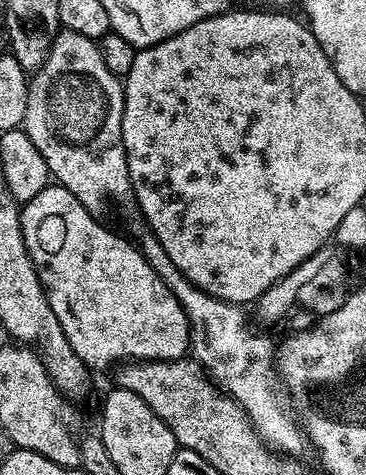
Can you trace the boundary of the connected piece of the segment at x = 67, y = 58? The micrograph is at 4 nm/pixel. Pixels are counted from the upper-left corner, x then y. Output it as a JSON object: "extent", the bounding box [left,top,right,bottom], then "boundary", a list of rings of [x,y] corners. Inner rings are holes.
{"extent":[22,28,305,454],"boundary":[[[63,28],[51,44],[51,49],[47,51],[47,57],[39,68],[34,69],[30,77],[28,88],[28,109],[22,127],[33,138],[33,146],[41,150],[41,158],[45,158],[48,173],[53,177],[54,183],[60,184],[69,194],[81,202],[91,211],[92,216],[99,218],[102,212],[119,212],[123,219],[126,235],[130,237],[140,254],[153,266],[153,270],[169,286],[169,290],[181,302],[181,306],[187,315],[189,330],[191,331],[190,355],[198,360],[206,368],[207,373],[227,395],[232,396],[235,401],[245,410],[245,414],[251,419],[251,424],[259,432],[260,436],[267,441],[273,448],[285,454],[295,454],[299,447],[304,447],[305,440],[297,427],[296,421],[287,417],[287,412],[283,409],[283,404],[279,401],[279,396],[275,393],[273,378],[273,344],[263,336],[251,332],[243,318],[244,309],[237,304],[230,304],[224,300],[218,300],[212,296],[207,296],[165,254],[165,246],[157,242],[153,230],[137,215],[137,205],[135,202],[135,191],[131,188],[129,178],[129,166],[127,165],[127,155],[123,145],[123,131],[121,122],[123,121],[123,85],[124,81],[105,66],[105,58],[101,58],[101,50],[96,41],[85,38],[85,34],[77,34],[73,30]]]}

